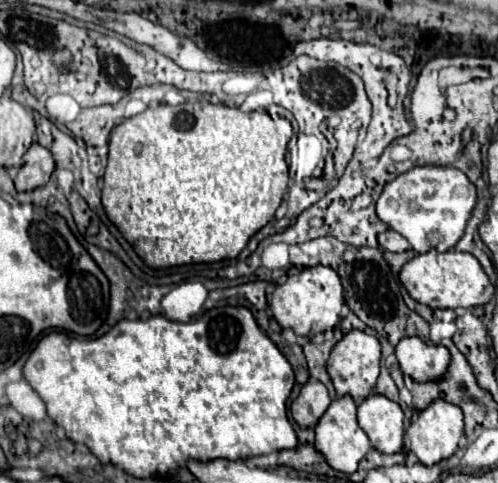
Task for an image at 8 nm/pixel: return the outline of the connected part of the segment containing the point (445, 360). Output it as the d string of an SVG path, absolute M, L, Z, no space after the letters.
M403 338L395 348L395 356L401 372L419 384L441 382L451 362L451 354L445 346L425 344L421 338Z

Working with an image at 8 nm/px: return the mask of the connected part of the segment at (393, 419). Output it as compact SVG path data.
M369 394L357 408L359 426L375 450L395 454L403 448L403 410L383 394Z

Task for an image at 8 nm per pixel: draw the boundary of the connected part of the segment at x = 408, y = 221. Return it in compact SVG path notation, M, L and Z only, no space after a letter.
M415 166L385 184L377 200L377 216L391 230L399 232L415 252L425 254L431 248L445 252L461 240L467 220L477 204L475 184L455 166Z

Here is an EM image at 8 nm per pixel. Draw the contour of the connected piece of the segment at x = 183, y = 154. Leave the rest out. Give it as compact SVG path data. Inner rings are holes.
M207 100L185 102L177 106L159 104L155 108L147 108L145 112L123 120L117 124L109 138L109 152L105 176L103 176L103 206L109 220L117 226L117 230L125 236L125 240L135 248L135 252L143 258L143 262L151 268L171 268L181 264L209 264L225 258L237 258L239 252L247 246L251 236L259 232L267 222L275 218L275 210L279 208L289 180L289 168L285 162L287 142L291 138L291 123L285 118L273 120L265 110L261 112L241 112L239 108L229 108L225 104L211 104Z

